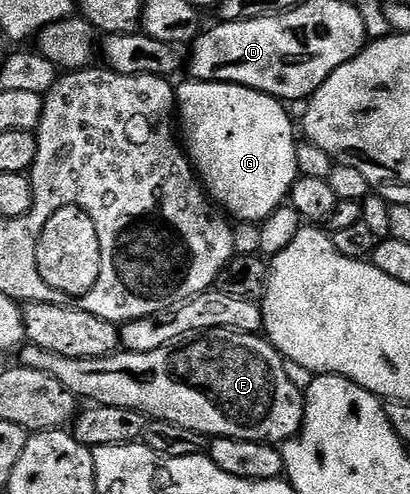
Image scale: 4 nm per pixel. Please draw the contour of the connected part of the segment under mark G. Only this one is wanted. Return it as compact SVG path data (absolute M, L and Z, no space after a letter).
M187 81L181 86L177 85L175 91L178 130L192 169L196 171L213 203L227 211L233 219L257 224L263 222L270 216L270 212L289 201L292 186L298 177L298 134L296 138L292 131L294 122L288 117L285 103L260 90L251 90L249 86L235 86L232 82Z

